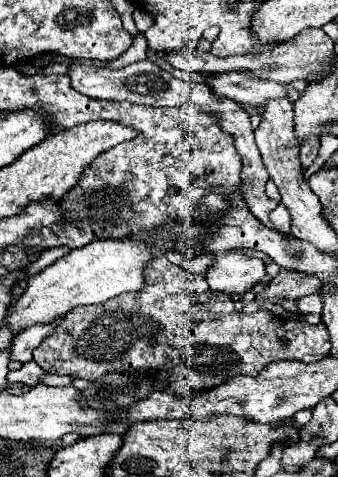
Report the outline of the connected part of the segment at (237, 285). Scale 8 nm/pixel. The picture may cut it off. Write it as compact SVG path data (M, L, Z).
M218 252L214 266L206 272L212 290L230 296L244 296L266 276L266 266L256 256L242 256L232 252Z

